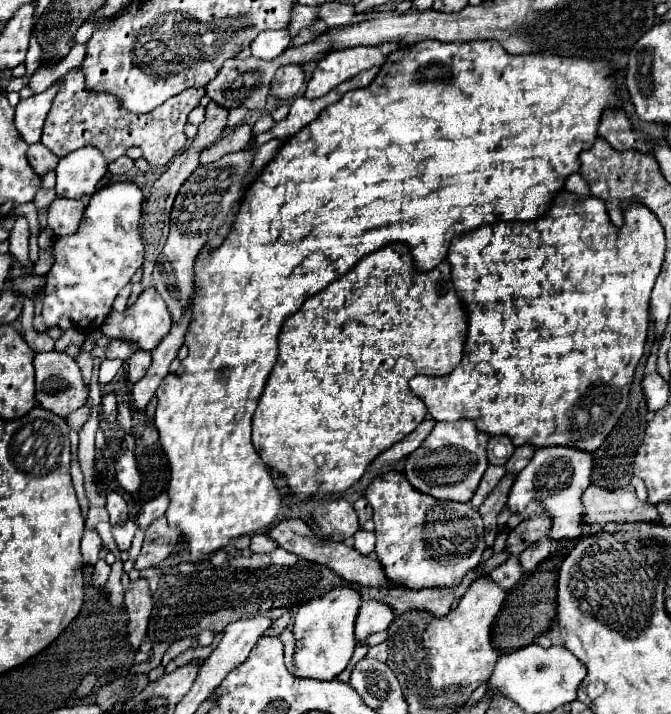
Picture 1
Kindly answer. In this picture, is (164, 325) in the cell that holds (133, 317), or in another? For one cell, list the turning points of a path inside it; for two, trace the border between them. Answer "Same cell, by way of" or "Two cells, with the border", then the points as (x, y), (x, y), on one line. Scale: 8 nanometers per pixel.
Same cell, by way of (148, 321)

